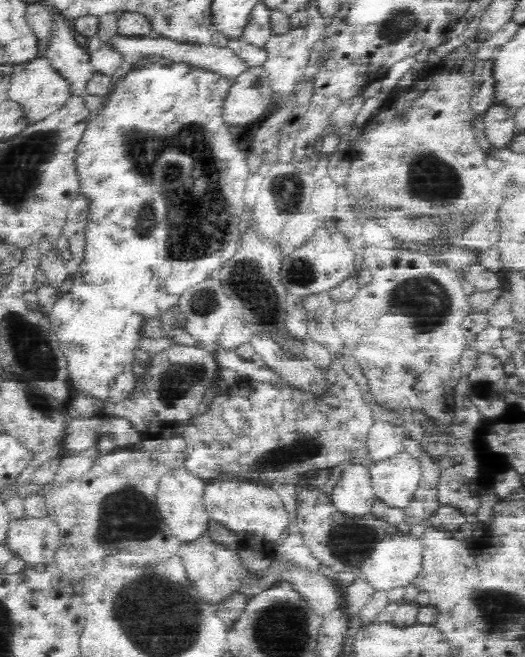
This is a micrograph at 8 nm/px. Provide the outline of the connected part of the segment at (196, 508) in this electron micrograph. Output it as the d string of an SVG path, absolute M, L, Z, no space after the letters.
M170 468L159 480L160 490L156 494L158 511L166 527L181 543L192 542L205 534L210 527L206 501L204 501L205 482L195 474L190 474L185 468Z

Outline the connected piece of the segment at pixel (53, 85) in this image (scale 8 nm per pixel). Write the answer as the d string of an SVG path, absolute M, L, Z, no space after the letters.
M45 57L38 58L24 71L14 71L2 80L8 80L8 86L4 92L6 101L3 102L16 103L28 123L40 122L54 110L58 110L69 98L66 82L58 77L56 71L52 69L51 63Z

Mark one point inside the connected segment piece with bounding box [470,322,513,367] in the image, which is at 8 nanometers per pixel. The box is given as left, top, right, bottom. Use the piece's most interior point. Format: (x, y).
(489, 341)

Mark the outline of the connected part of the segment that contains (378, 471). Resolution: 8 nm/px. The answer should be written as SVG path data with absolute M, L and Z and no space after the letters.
M404 450L376 461L368 473L375 496L402 512L422 478L420 461Z

